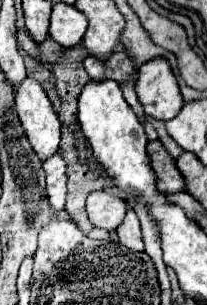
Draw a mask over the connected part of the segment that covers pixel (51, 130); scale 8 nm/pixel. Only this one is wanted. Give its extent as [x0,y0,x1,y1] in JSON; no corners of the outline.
[16,78,60,162]

